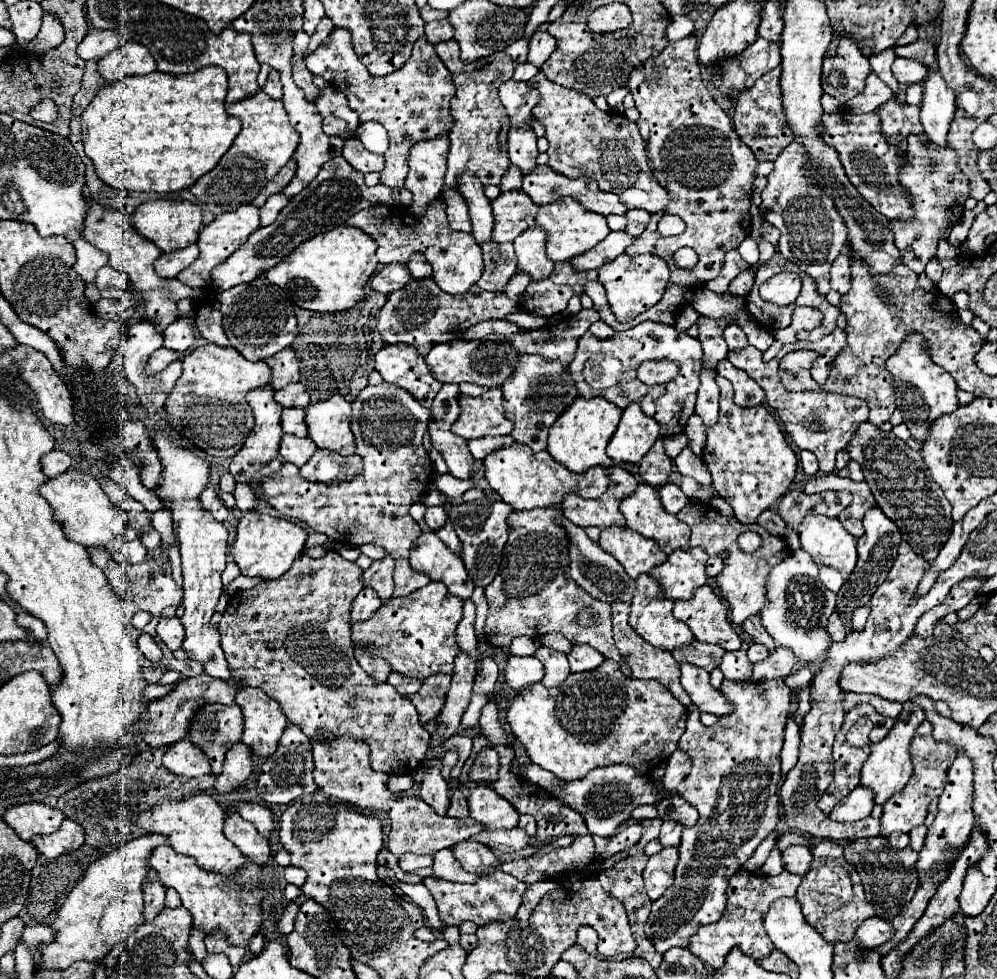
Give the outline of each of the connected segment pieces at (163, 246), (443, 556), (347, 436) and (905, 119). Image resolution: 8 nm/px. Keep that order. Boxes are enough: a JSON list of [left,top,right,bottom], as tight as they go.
[[132,200,202,252],[410,532,474,600],[306,394,356,456],[878,98,928,144]]

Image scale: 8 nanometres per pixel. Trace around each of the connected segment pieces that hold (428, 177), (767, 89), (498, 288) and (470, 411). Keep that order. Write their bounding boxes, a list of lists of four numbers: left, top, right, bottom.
[[406,136,448,216],[732,68,794,162],[476,240,516,292],[452,388,512,440]]

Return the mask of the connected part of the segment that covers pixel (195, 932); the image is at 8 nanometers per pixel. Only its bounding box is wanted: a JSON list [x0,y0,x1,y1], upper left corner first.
[188,926,206,962]

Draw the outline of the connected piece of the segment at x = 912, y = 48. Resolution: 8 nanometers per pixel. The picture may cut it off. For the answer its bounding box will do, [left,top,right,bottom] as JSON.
[896,40,936,66]

